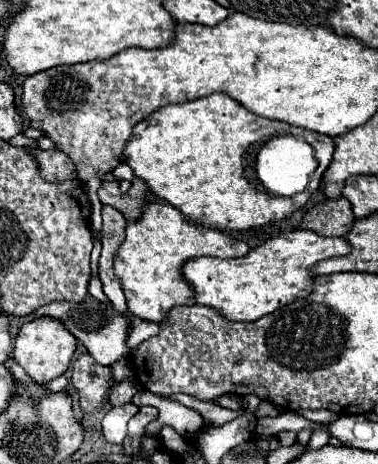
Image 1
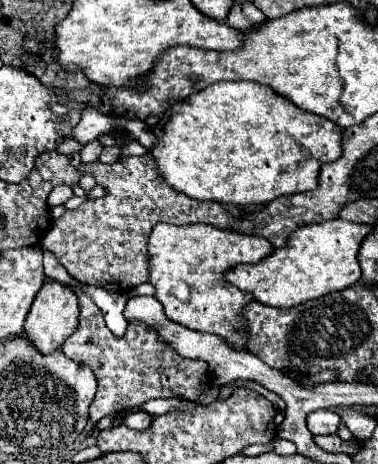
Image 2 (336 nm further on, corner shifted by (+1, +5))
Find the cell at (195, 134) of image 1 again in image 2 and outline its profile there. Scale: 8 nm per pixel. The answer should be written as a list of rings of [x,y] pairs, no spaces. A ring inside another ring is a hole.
[[[219,82],[199,94],[173,104],[167,122],[155,128],[157,144],[151,148],[161,176],[179,192],[197,200],[215,200],[231,204],[267,204],[285,194],[315,190],[319,168],[335,162],[341,150],[343,130],[321,116],[299,110],[285,96],[257,82]]]

